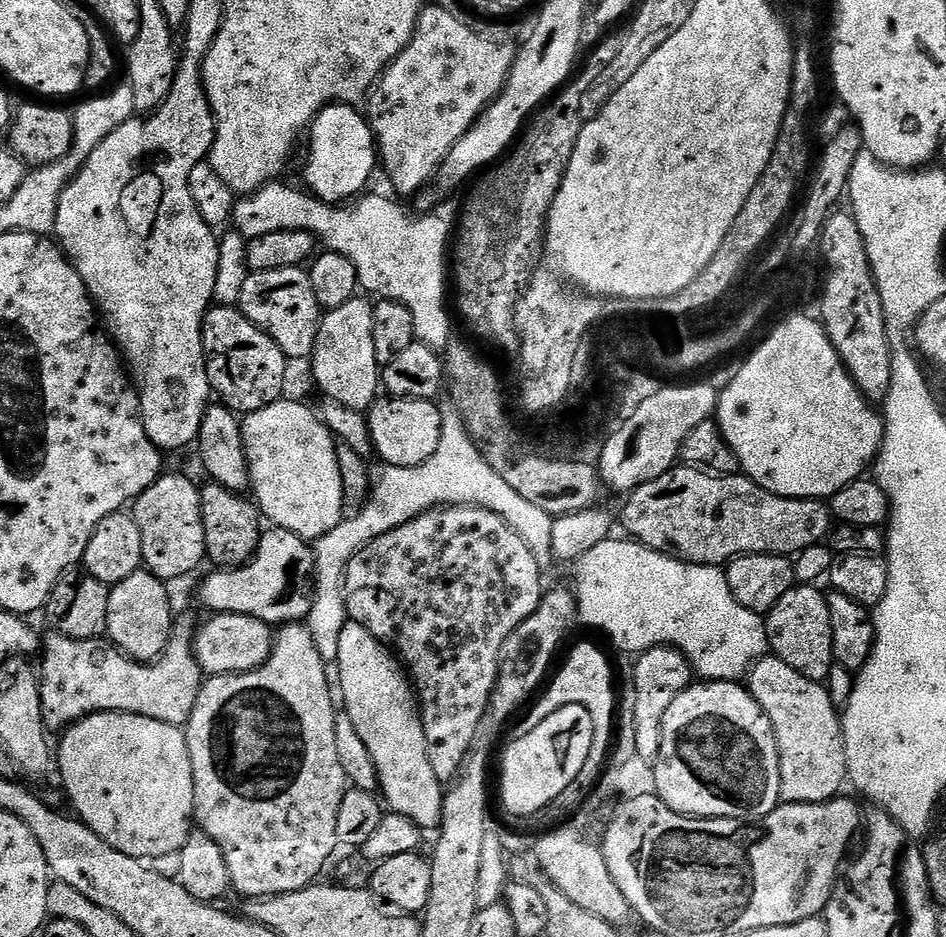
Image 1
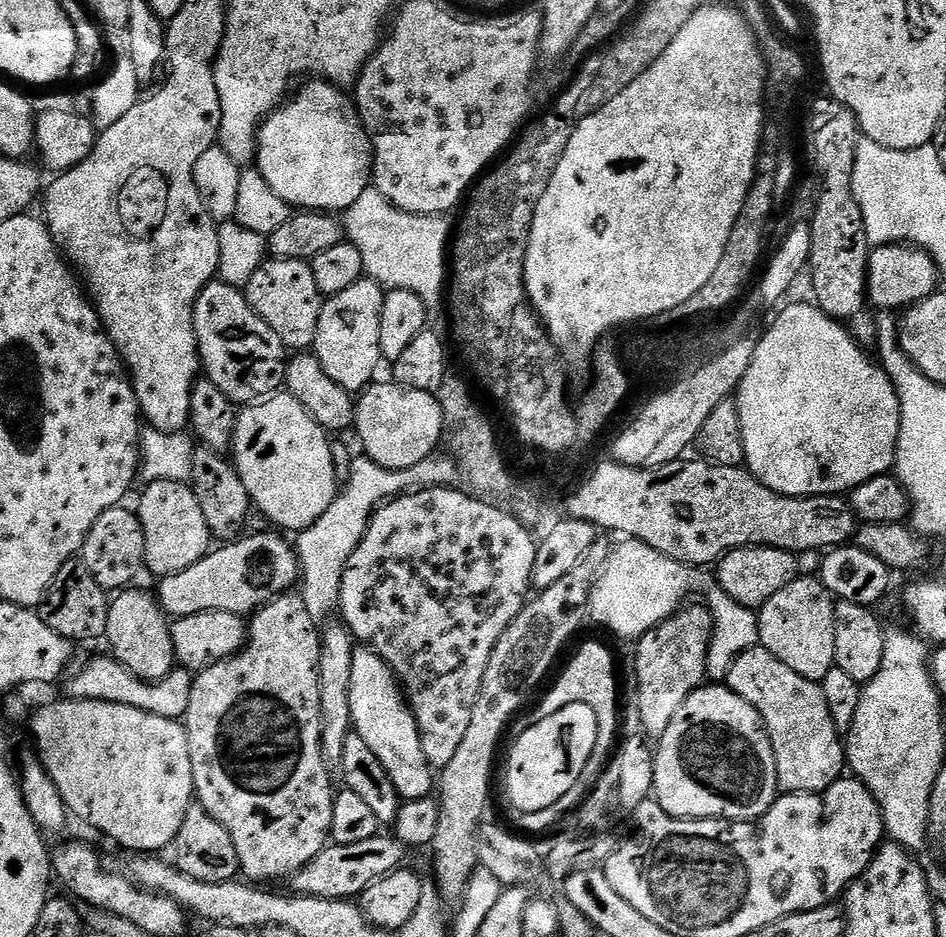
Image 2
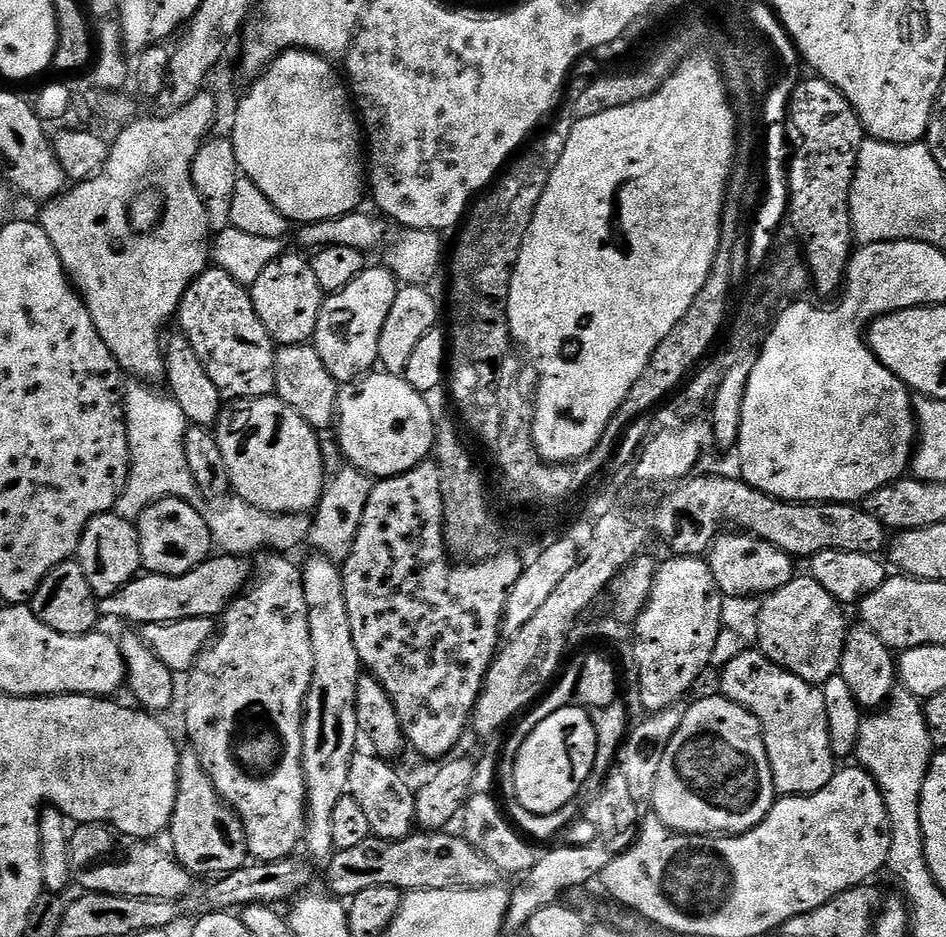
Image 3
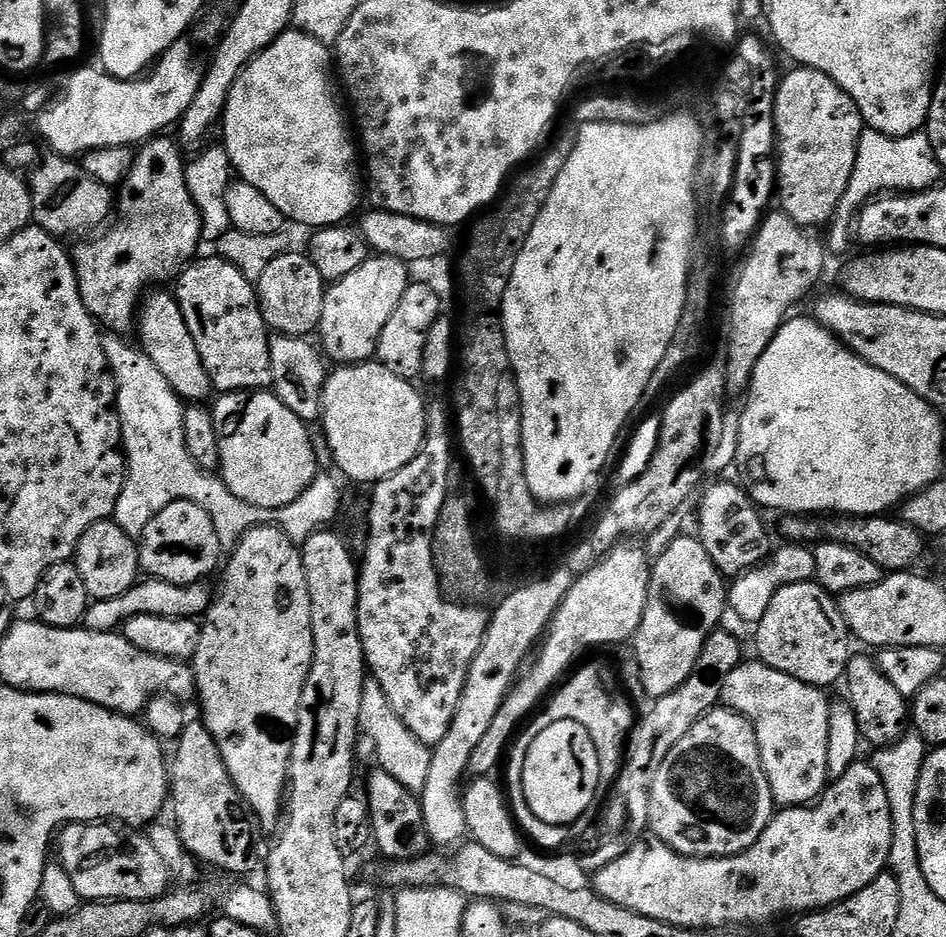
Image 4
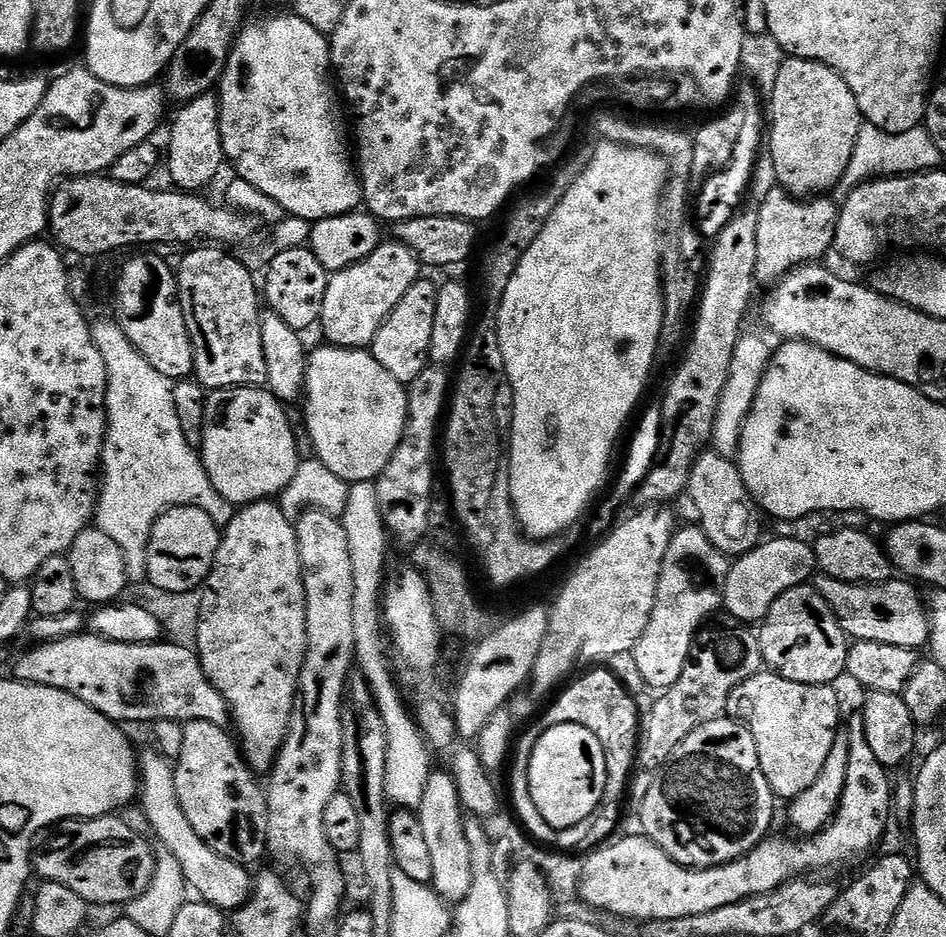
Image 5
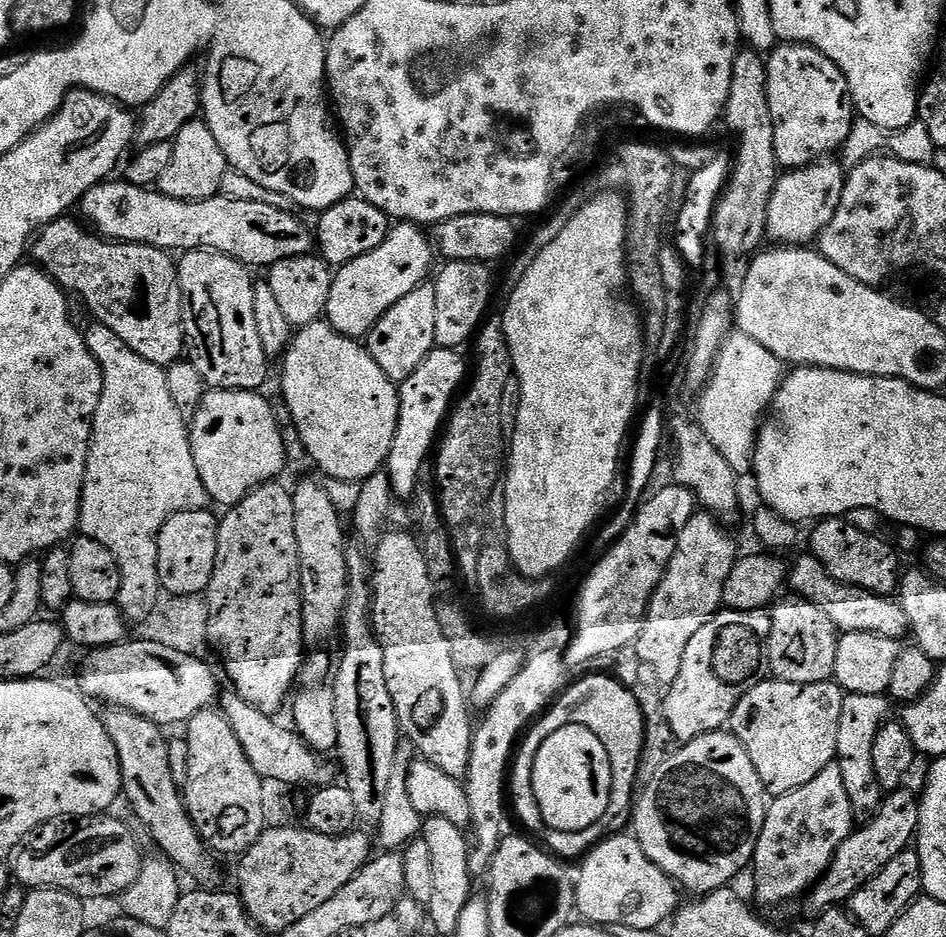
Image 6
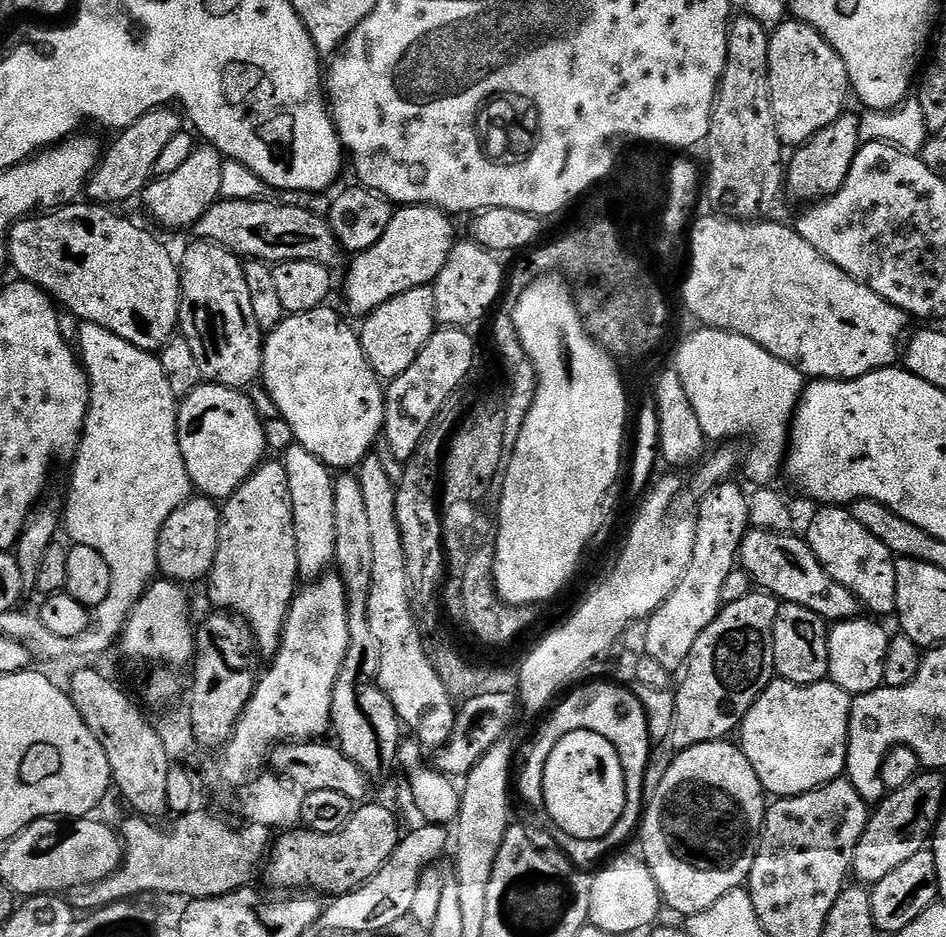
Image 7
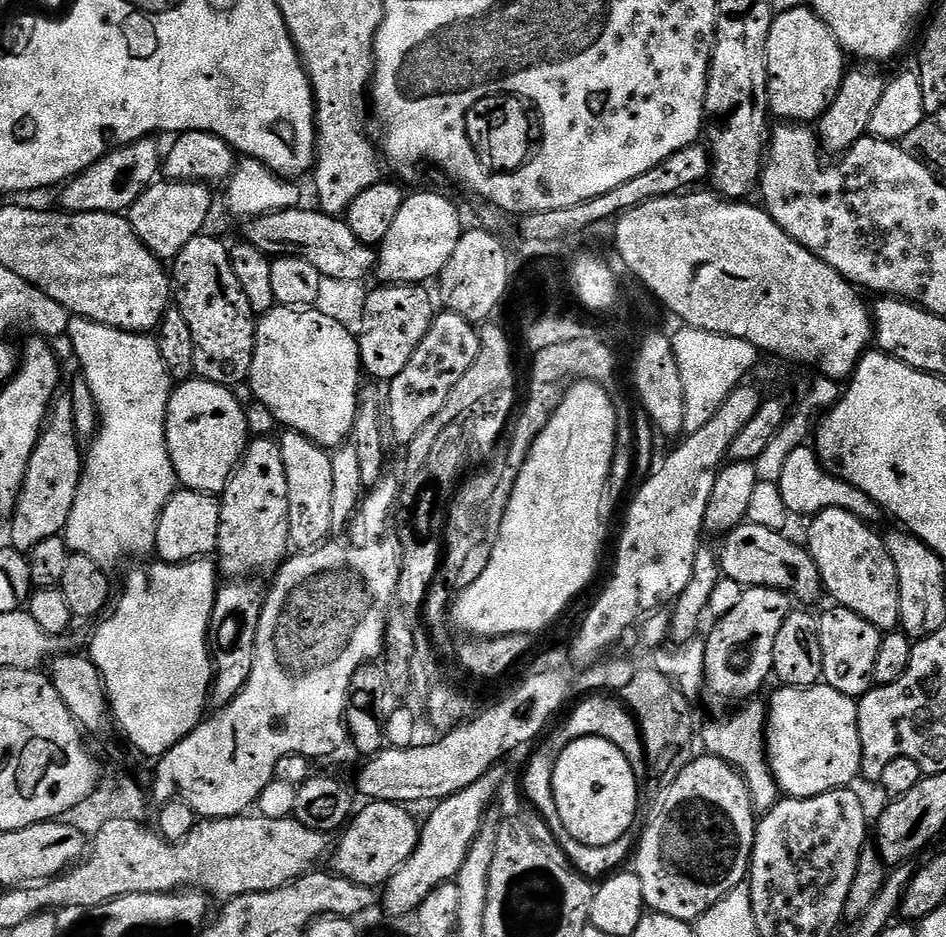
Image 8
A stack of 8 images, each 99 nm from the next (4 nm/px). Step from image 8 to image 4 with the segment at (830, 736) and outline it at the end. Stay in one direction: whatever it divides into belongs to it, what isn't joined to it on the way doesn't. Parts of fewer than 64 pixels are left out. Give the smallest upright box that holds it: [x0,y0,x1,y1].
[720,662,830,806]

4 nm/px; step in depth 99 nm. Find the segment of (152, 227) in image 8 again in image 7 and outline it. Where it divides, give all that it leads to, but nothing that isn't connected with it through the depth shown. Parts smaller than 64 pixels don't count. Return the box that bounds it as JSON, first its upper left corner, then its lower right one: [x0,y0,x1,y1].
[142,146,225,229]

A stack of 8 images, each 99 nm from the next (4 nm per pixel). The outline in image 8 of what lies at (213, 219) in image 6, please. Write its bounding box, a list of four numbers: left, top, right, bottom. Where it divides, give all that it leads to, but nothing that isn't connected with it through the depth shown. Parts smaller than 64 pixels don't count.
[243,206,378,281]

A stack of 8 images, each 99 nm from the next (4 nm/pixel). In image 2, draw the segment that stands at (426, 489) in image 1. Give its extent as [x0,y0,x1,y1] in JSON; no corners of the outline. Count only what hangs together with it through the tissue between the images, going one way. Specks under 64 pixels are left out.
[294,454,458,622]

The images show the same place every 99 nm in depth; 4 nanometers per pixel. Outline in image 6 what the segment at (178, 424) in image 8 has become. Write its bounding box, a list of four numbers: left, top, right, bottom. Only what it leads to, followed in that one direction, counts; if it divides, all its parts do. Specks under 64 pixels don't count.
[188,388,284,510]

